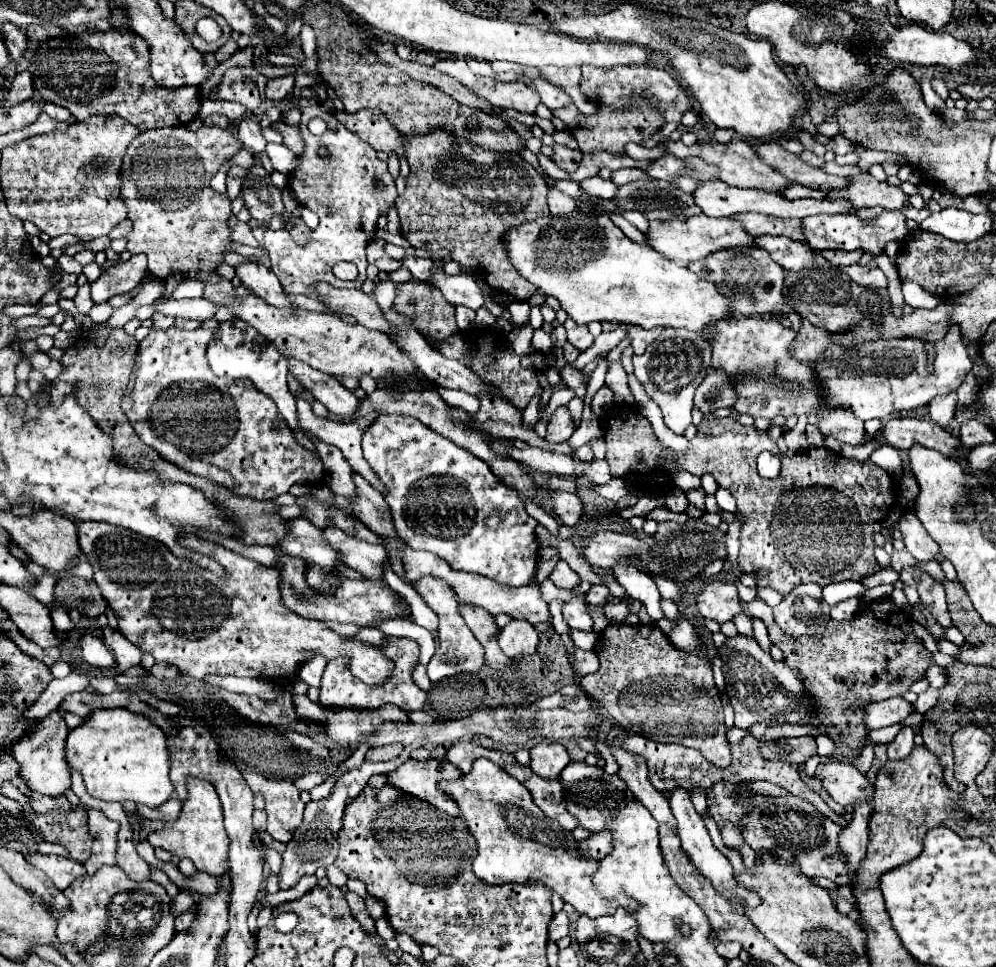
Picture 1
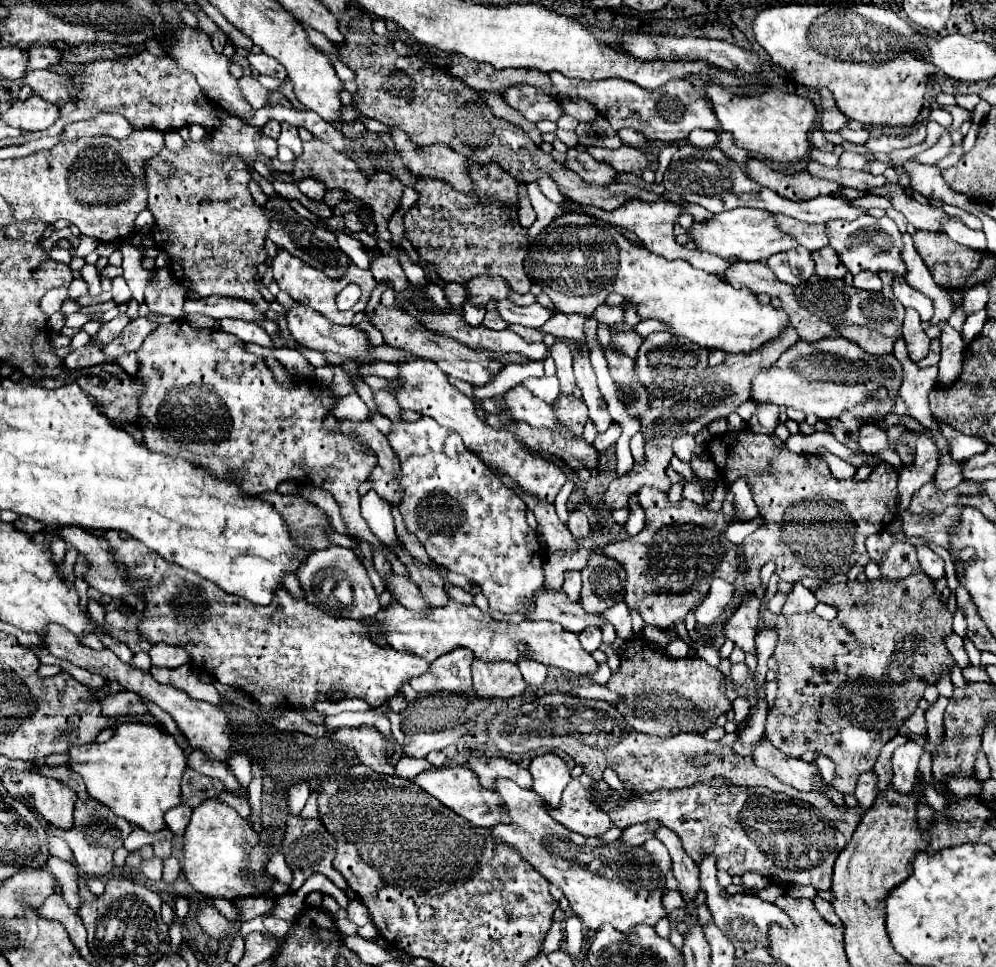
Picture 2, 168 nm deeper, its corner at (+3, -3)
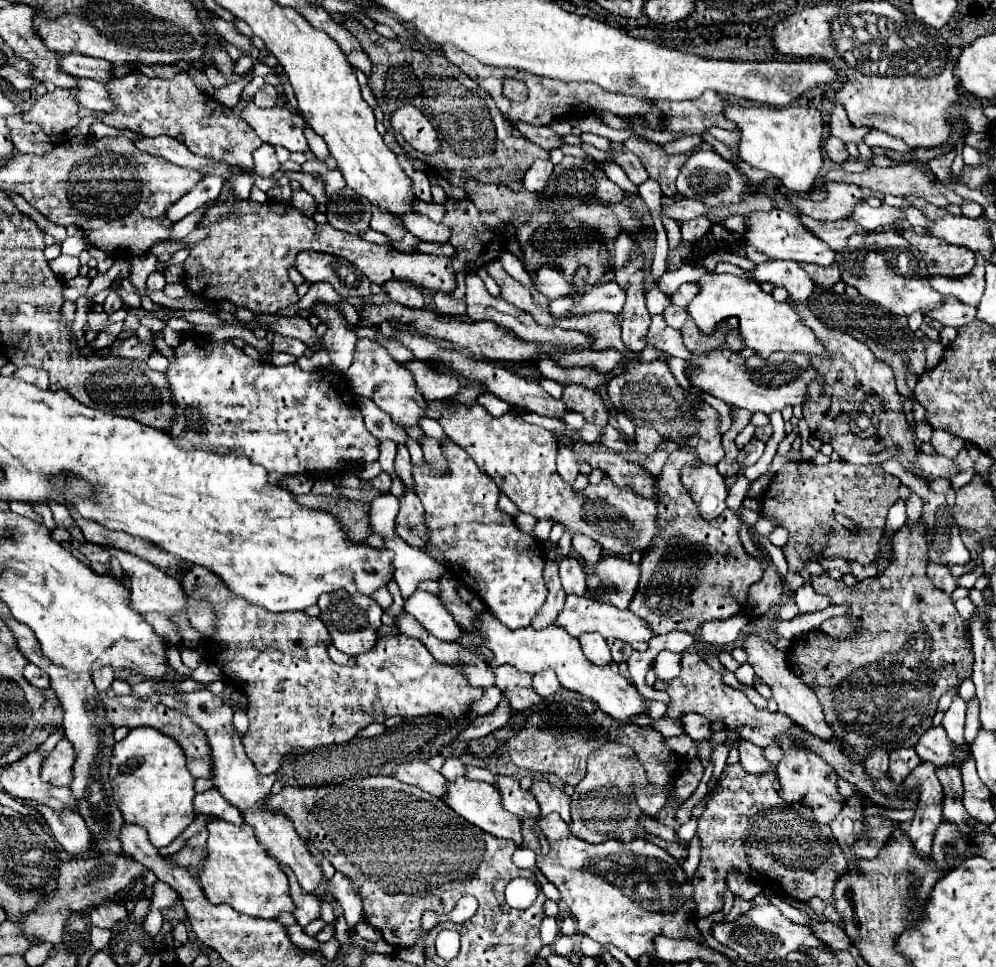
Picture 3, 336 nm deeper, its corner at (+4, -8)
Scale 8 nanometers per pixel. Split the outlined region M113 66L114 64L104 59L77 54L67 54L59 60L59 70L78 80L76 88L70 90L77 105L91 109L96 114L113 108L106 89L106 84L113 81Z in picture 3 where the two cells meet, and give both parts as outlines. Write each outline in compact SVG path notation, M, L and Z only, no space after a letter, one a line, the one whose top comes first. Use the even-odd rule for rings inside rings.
M67 54L60 57L59 70L71 74L77 80L90 79L107 84L113 81L111 70L114 64L104 59L92 58L77 54Z
M79 79L76 88L70 90L70 94L78 106L91 109L96 114L110 111L113 108L104 82Z

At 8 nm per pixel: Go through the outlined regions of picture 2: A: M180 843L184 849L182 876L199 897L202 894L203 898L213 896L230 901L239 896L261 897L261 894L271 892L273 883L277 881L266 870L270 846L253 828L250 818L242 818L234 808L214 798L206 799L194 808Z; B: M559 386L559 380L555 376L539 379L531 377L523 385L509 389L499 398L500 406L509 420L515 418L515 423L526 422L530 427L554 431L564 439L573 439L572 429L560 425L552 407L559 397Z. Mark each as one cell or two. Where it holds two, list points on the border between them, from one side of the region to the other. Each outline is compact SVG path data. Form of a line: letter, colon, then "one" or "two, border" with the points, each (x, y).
A: one
B: two, border (523, 386), (534, 395), (551, 404)

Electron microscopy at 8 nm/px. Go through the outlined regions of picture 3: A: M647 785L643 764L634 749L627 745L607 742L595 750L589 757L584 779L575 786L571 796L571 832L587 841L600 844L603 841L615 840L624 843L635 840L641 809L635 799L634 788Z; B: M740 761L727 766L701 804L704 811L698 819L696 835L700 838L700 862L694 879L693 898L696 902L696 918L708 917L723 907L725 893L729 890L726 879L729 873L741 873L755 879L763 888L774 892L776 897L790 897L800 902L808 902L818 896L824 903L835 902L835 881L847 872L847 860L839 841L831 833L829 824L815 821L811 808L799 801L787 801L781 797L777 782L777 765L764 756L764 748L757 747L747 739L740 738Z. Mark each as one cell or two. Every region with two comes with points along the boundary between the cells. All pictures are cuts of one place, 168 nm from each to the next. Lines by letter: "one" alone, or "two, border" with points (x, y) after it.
A: one
B: two, border (739, 762), (747, 772), (771, 773), (777, 778)

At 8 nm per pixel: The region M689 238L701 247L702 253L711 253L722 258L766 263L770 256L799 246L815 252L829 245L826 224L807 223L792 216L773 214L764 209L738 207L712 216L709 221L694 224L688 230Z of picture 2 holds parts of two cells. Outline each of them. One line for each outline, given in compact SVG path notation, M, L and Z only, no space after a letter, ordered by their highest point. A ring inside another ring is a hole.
M738 207L712 216L709 221L694 224L688 230L689 238L701 247L702 253L711 253L722 258L766 263L770 256L778 252L799 247L799 241L778 226L776 214L764 209Z
M777 214L776 220L783 232L794 236L799 241L799 245L807 248L809 252L830 246L826 234L826 224L807 223L783 214Z

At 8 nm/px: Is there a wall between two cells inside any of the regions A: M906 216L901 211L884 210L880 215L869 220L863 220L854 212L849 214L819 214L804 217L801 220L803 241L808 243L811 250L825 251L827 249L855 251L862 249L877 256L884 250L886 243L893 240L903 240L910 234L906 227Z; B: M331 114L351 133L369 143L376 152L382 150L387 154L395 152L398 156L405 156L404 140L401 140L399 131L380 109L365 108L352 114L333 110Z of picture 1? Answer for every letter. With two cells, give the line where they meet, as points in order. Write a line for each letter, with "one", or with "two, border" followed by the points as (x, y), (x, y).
A: one
B: one

